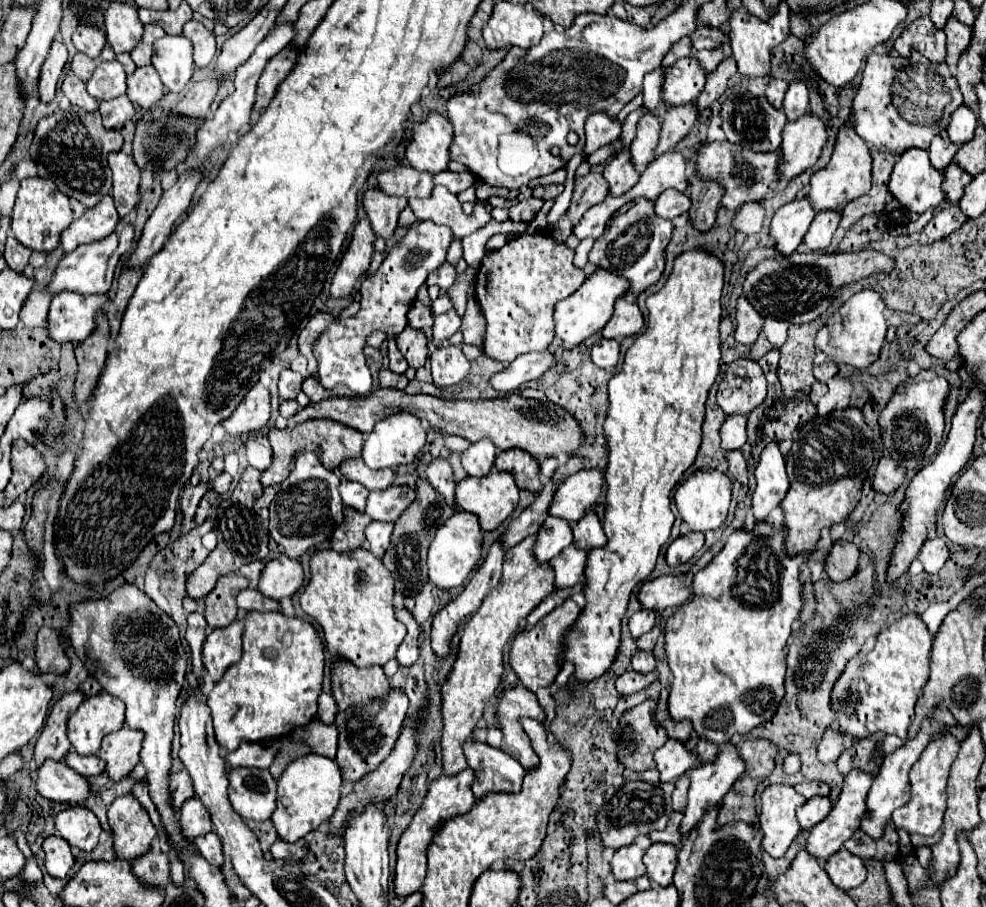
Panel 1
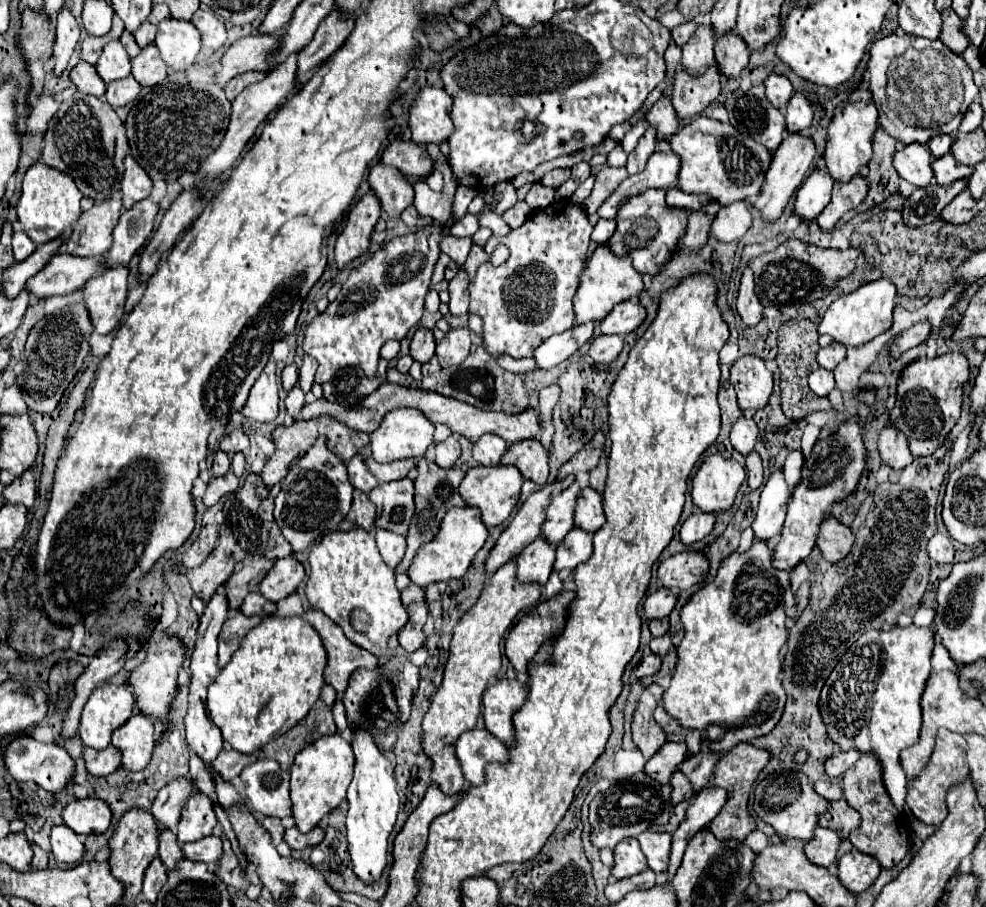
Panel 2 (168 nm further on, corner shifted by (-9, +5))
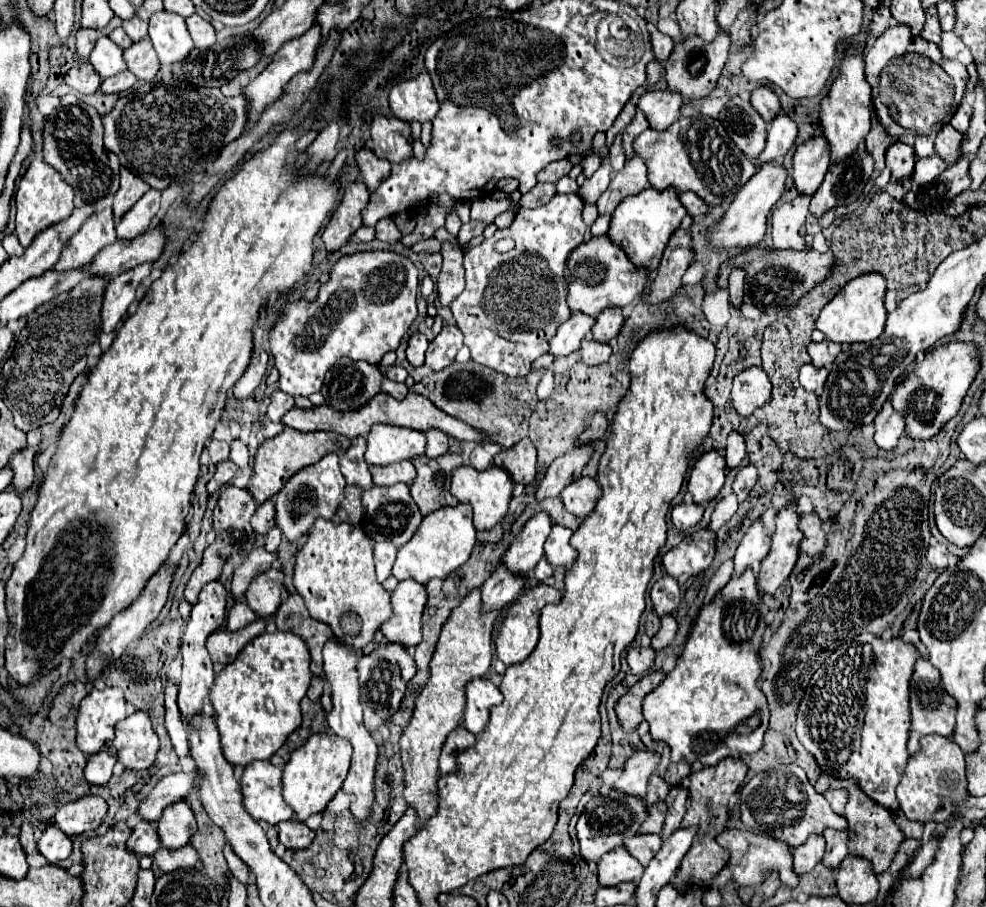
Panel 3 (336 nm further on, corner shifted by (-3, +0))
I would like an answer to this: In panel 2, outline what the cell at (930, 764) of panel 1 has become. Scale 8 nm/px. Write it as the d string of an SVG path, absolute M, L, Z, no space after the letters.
M940 728L936 732L936 746L934 746L934 752L932 752L928 764L924 766L924 770L916 778L908 780L908 784L906 784L906 788L908 788L908 796L906 796L908 808L924 824L934 824L934 826L942 824L942 820L948 814L946 800L944 800L946 792L952 786L964 782L968 774L970 774L970 770L968 770L968 764L966 764L966 740L964 740L964 736L950 732L946 728Z

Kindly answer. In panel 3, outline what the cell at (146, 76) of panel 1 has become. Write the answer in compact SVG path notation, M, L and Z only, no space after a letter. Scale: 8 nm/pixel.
M142 39L138 43L134 43L130 49L124 51L124 61L128 65L128 69L140 79L140 81L154 81L160 63L156 57L156 51L150 43L150 39Z

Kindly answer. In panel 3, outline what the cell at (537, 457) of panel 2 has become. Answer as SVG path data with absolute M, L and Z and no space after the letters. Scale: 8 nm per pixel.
M526 437L522 441L518 441L514 447L500 451L494 457L494 465L508 471L508 475L514 483L530 485L536 479L536 447Z

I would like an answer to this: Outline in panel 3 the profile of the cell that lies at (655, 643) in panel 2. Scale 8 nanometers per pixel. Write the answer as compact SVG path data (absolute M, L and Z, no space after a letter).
M666 615L666 617L662 617L660 631L652 637L652 649L654 651L666 649L674 641L674 637L676 637L676 621L672 615Z

